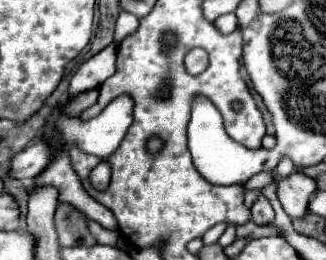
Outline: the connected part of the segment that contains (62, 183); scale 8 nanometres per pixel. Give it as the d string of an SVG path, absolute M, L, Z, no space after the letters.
M60 150L56 154L54 162L38 176L36 186L44 186L44 184L58 188L60 202L72 204L74 208L84 212L88 218L97 221L100 226L104 225L106 230L118 230L114 214L110 210L106 210L102 204L94 202L94 198L90 198L86 194L86 190L82 190L82 182L78 178L78 174L72 170L70 156L66 150Z

